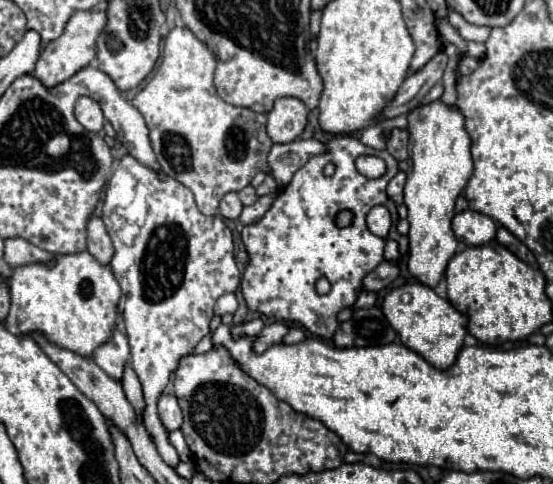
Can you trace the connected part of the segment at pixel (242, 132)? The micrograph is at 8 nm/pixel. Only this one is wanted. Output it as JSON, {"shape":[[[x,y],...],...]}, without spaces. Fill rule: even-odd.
{"shape":[[[178,25],[164,39],[162,61],[154,71],[152,79],[132,99],[132,105],[146,119],[146,125],[150,129],[150,145],[160,169],[172,179],[178,179],[194,193],[196,205],[204,215],[216,215],[218,203],[226,193],[244,189],[246,185],[250,185],[256,173],[268,171],[266,155],[274,145],[266,135],[266,115],[254,113],[244,107],[234,107],[218,97],[216,87],[212,83],[214,69],[214,53],[188,27]]]}

